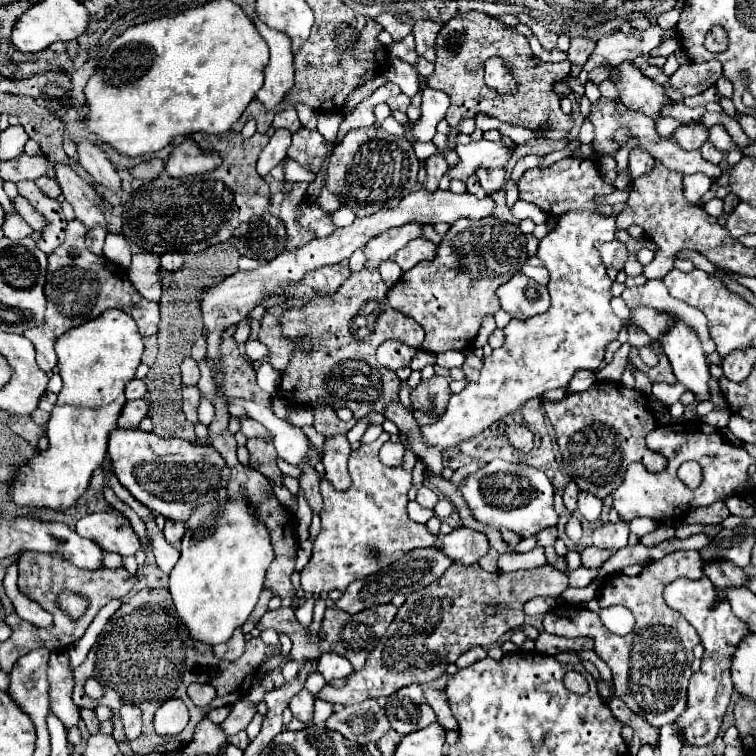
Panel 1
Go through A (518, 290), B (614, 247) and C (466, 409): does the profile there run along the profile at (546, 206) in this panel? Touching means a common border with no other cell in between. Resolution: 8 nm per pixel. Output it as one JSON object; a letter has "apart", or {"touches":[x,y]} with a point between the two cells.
{"A":"apart","B":"apart","C":{"touches":[591,209]}}

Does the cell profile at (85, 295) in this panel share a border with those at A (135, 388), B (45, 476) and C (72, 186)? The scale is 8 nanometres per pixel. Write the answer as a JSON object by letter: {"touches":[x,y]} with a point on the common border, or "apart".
{"A":"apart","B":{"touches":[92,319]},"C":{"touches":[81,223]}}

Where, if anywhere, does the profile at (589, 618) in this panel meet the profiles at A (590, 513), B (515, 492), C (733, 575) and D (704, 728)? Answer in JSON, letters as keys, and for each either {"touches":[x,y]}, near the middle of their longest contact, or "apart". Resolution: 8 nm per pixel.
{"A":"apart","B":"apart","C":{"touches":[702,567]},"D":{"touches":[679,612]}}

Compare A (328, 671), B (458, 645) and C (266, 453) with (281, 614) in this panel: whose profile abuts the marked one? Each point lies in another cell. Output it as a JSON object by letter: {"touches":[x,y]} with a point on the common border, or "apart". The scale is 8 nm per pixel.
{"A":{"touches":[339,655]},"B":{"touches":[378,641]},"C":"apart"}

